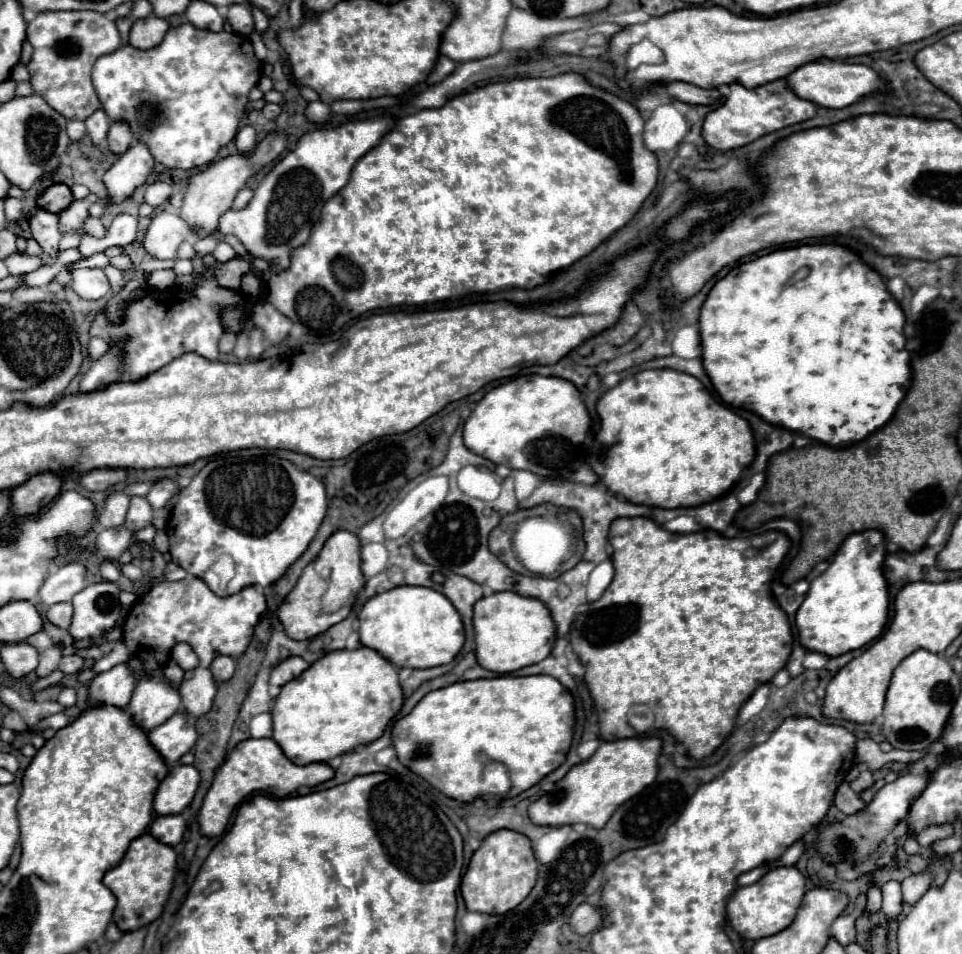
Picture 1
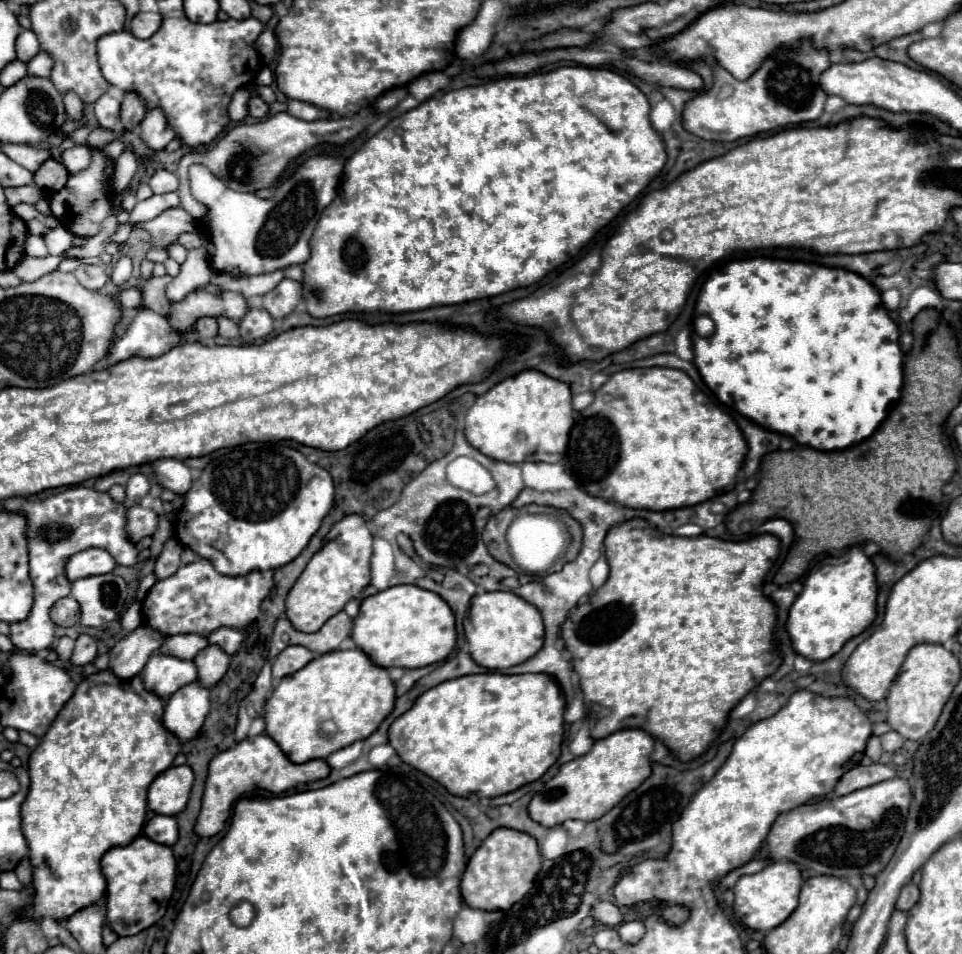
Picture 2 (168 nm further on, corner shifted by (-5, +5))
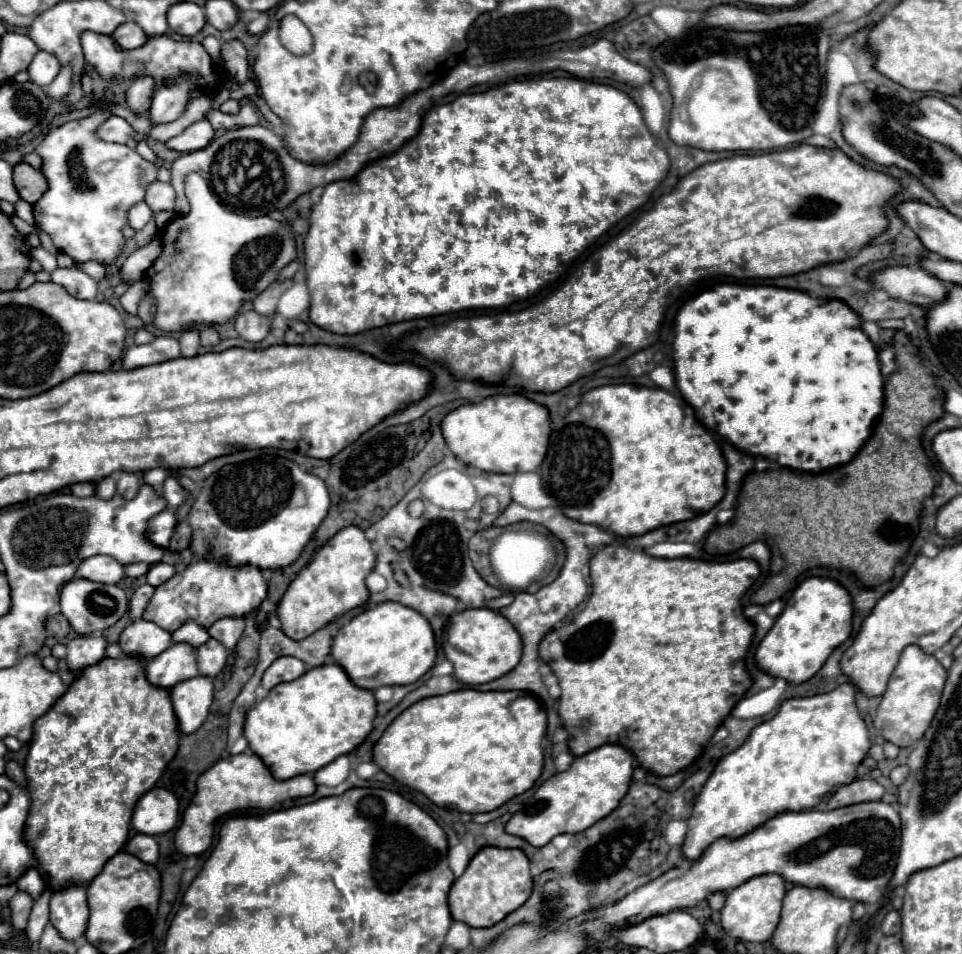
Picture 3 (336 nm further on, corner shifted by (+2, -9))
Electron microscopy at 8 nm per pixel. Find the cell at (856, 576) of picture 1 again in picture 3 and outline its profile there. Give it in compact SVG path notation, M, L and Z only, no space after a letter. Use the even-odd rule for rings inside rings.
M809 577L789 597L783 613L765 635L755 651L757 667L787 683L803 683L811 679L827 661L831 651L851 635L851 597L835 581L823 577Z

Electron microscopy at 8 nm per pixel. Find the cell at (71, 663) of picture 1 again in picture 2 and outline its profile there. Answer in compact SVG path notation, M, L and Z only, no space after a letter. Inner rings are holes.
M80 635L76 639L76 647L74 647L74 653L72 653L72 665L88 665L94 661L96 657L96 639L90 637L90 635Z

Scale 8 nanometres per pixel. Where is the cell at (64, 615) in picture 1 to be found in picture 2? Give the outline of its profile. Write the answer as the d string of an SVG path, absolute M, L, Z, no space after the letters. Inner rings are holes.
M68 595L68 597L64 597L64 599L60 599L60 601L56 601L52 605L50 617L60 627L72 627L80 619L80 605L78 605L78 601L74 597Z

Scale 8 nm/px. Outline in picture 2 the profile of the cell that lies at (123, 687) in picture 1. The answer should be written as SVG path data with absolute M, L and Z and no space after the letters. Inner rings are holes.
M140 625L130 635L122 637L112 649L110 649L110 667L118 677L136 677L148 657L162 645L164 635L150 629L148 625Z

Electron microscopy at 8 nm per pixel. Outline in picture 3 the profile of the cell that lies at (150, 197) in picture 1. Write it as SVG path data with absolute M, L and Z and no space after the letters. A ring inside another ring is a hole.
M155 181L149 185L145 203L151 207L151 211L173 211L175 209L175 189L169 183Z

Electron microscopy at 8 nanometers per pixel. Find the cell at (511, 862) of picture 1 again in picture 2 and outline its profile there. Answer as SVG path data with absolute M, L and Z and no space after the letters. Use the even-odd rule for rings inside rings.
M500 827L492 831L476 849L476 853L470 857L460 885L462 897L466 905L474 909L506 911L532 889L540 865L542 865L542 857L538 853L538 845L532 835L516 829Z

